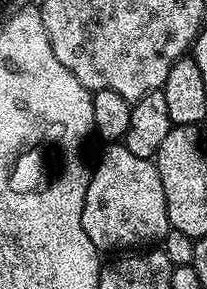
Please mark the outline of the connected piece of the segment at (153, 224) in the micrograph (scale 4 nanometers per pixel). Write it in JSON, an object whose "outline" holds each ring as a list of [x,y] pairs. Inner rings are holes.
{"outline":[[[146,158],[123,159],[104,160],[97,168],[95,165],[91,169],[92,177],[82,206],[82,230],[86,230],[86,238],[90,238],[90,242],[94,242],[98,250],[136,250],[141,246],[152,246],[163,241],[170,231],[166,214],[166,194],[162,190],[162,178],[158,178],[155,163]]]}

